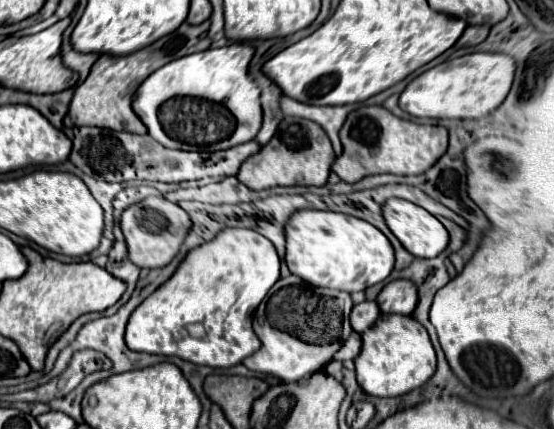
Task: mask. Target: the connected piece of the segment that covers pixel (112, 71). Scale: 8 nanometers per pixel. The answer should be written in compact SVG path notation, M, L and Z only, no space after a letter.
M206 20L198 26L190 26L188 22L184 22L174 34L162 36L158 42L152 42L150 46L136 50L132 54L126 54L126 56L102 54L94 62L86 80L74 88L74 96L70 100L70 110L64 118L64 124L70 122L72 126L98 126L98 128L146 134L146 126L132 112L132 106L130 106L132 94L136 92L136 88L140 86L140 82L146 76L150 76L154 70L158 70L166 62L192 54L192 52L206 50L210 46L210 38L206 36L208 28L210 28L210 20Z

